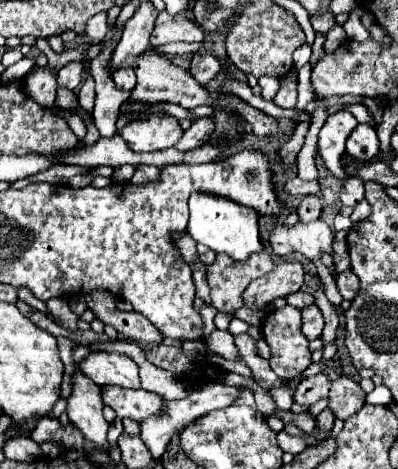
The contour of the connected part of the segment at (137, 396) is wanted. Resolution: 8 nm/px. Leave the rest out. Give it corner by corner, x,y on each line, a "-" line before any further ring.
102,385
102,401
116,411
116,415
142,421
162,409
162,397
144,389
122,389
118,385

